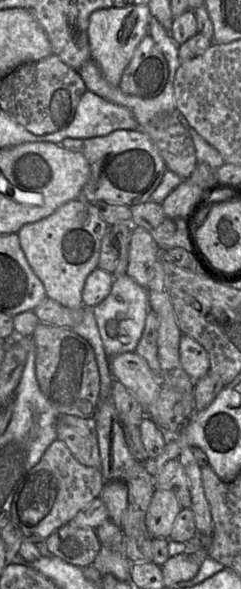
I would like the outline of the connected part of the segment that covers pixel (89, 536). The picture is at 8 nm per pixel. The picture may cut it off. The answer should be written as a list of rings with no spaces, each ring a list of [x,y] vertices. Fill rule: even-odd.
[[[71,523],[53,531],[44,545],[51,554],[82,568],[90,565],[102,549],[95,529],[77,527]]]

